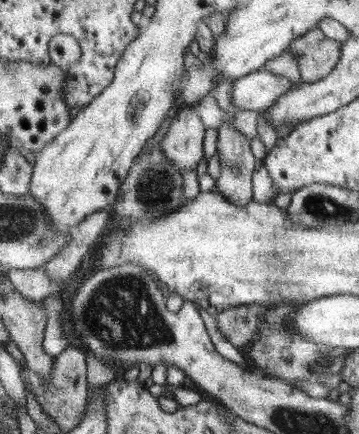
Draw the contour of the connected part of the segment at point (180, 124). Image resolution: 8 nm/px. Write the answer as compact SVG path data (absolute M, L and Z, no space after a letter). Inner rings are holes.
M186 107L179 110L179 115L172 121L168 134L159 144L159 149L167 161L176 167L178 172L195 169L203 159L202 141L204 141L205 123L193 108Z

